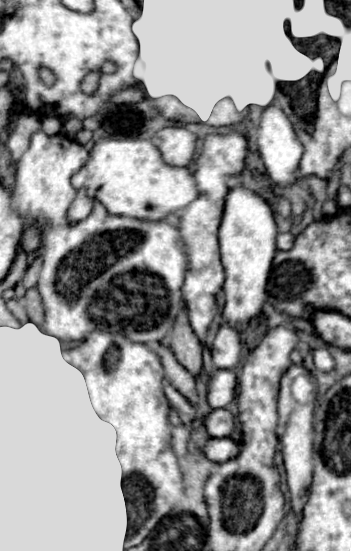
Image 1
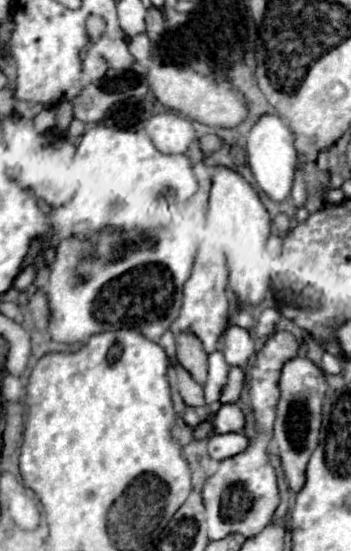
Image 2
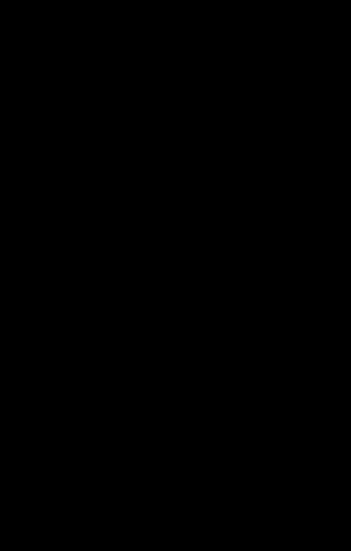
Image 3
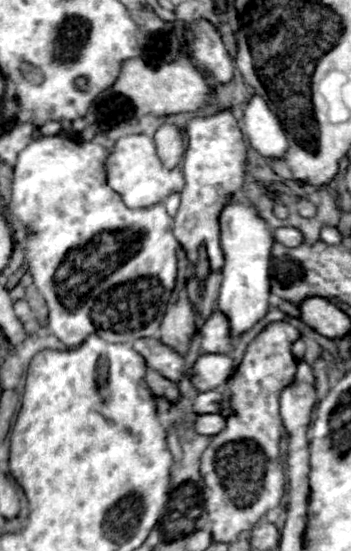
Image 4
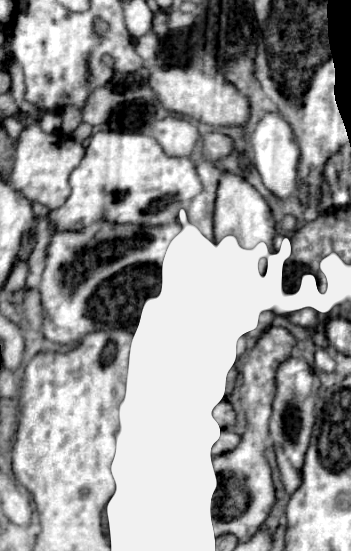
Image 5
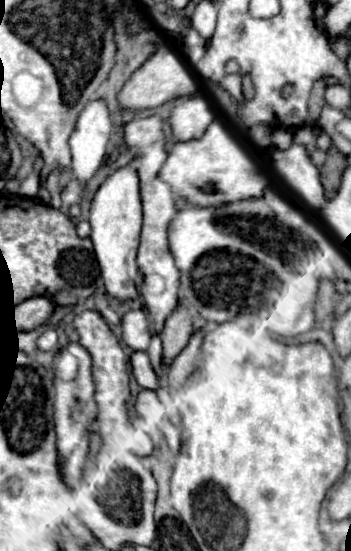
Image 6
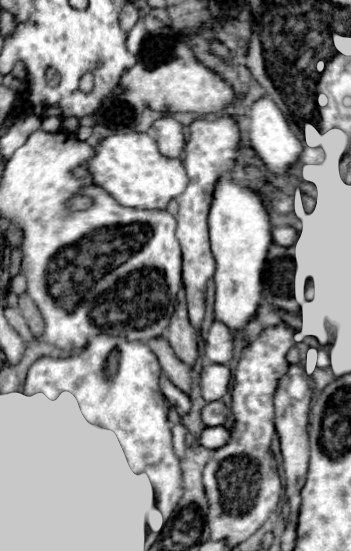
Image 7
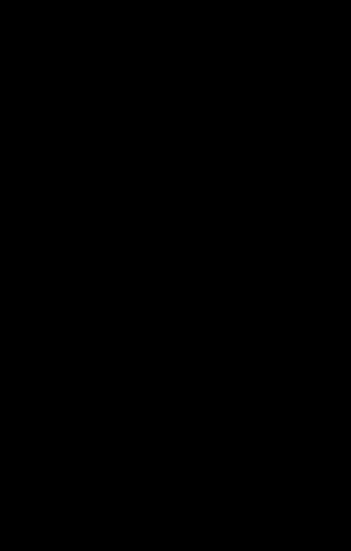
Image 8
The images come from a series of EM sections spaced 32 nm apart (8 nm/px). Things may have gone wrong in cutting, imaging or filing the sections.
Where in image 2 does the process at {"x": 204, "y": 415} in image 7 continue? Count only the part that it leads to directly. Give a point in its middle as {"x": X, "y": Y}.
{"x": 231, "y": 419}

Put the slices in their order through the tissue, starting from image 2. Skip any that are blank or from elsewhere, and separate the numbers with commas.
2, 5, 6, 1, 7, 4

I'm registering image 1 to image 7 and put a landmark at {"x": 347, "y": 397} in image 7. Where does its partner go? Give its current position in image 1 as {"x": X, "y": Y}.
{"x": 350, "y": 401}

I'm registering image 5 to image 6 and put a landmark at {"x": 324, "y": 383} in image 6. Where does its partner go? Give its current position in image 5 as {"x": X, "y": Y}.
{"x": 32, "y": 393}

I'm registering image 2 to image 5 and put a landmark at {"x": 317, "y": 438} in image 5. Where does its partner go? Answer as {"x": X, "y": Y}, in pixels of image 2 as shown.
{"x": 323, "y": 440}

